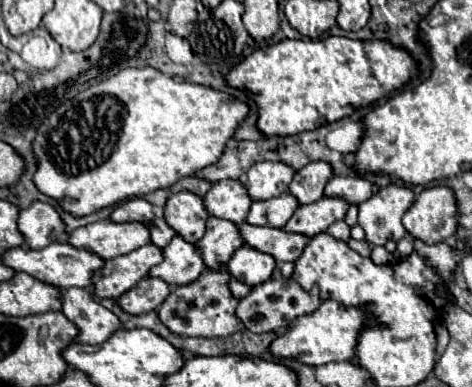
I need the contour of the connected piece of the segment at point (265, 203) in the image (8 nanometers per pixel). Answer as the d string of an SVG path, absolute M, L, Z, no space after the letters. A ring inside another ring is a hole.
M283 194L271 200L261 200L253 202L247 222L253 226L273 226L273 228L283 228L291 214L297 210L297 200L291 194Z

